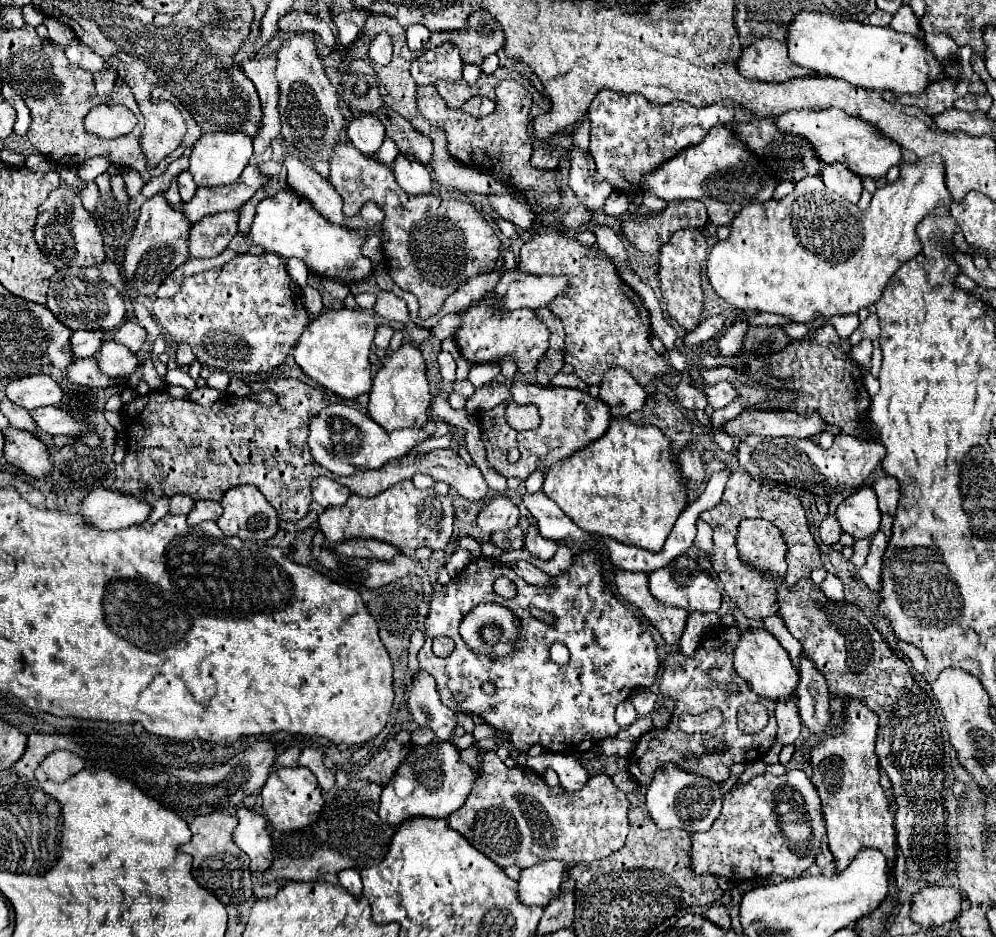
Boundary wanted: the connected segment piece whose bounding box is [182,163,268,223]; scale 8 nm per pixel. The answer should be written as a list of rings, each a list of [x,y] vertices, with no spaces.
[[[250,163],[244,173],[230,185],[198,187],[194,199],[184,203],[182,211],[190,217],[190,221],[196,223],[204,215],[240,209],[266,183],[268,175],[264,175],[256,163]]]

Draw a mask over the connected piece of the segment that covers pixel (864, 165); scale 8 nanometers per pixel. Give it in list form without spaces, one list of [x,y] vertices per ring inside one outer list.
[[[840,109],[788,111],[784,115],[778,115],[774,119],[774,123],[782,133],[792,133],[792,135],[800,135],[800,137],[808,139],[808,143],[812,145],[816,159],[820,163],[824,163],[824,165],[842,163],[860,177],[872,177],[872,179],[886,177],[888,169],[898,165],[902,159],[900,145],[892,143],[888,137],[878,135],[876,129],[872,125],[868,125],[866,121],[860,121],[858,117],[854,119]]]

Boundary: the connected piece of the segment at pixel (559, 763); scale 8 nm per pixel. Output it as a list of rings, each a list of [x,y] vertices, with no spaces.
[[[542,753],[538,757],[528,757],[526,765],[530,769],[534,769],[536,773],[544,773],[546,767],[552,767],[558,777],[560,777],[560,785],[568,791],[574,791],[574,789],[582,789],[584,783],[588,781],[588,773],[586,769],[582,767],[582,763],[572,757],[572,755],[564,755],[564,753]]]

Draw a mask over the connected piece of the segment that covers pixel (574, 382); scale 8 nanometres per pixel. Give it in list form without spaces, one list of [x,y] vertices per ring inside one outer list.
[[[558,373],[552,379],[554,387],[574,387],[578,389],[578,377],[576,375],[566,375],[566,373]]]

